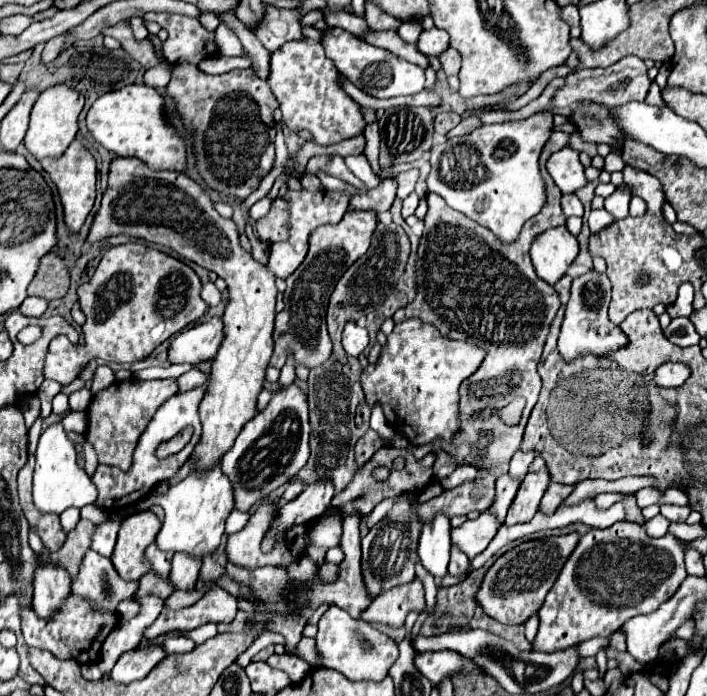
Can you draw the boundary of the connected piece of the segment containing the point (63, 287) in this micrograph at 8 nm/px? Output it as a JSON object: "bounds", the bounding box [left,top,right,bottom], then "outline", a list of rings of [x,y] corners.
{"bounds":[27,253,69,301],"outline":[[[47,253],[39,261],[39,269],[27,289],[29,297],[41,297],[45,301],[61,299],[69,289],[69,271],[55,253]]]}

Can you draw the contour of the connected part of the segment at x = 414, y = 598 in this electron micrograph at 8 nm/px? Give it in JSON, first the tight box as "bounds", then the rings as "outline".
{"bounds":[361,579,425,627],"outline":[[[419,579],[409,585],[393,587],[381,593],[373,603],[361,613],[361,621],[365,623],[381,623],[389,627],[403,627],[405,619],[411,611],[425,611],[425,595]]]}

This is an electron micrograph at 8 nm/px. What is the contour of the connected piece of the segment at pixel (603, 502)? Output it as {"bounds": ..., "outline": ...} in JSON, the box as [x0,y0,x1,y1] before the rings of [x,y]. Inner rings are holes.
{"bounds":[595,493,623,509],"outline":[[[601,493],[601,495],[595,497],[595,505],[599,509],[607,509],[607,507],[611,507],[611,503],[621,501],[621,497],[623,497],[621,493]]]}

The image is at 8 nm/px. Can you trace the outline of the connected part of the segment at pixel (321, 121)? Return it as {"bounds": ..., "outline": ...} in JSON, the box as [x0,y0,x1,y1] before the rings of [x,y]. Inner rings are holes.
{"bounds":[267,37,365,147],"outline":[[[307,37],[297,39],[297,41],[287,41],[283,47],[279,47],[277,51],[271,53],[271,69],[269,69],[269,77],[267,83],[275,95],[275,99],[279,101],[279,109],[283,113],[283,125],[287,129],[291,129],[293,133],[299,131],[309,131],[313,137],[313,143],[329,147],[329,145],[337,145],[345,139],[357,137],[365,131],[365,117],[361,113],[361,105],[355,103],[341,87],[341,73],[335,69],[335,63],[325,55],[325,47],[319,41],[311,41]]]}

